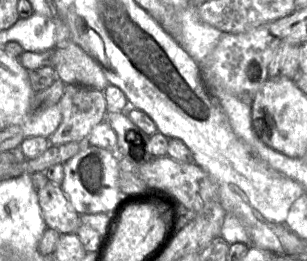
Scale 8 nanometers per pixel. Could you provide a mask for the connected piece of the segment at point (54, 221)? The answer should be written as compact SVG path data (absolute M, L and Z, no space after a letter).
M49 181L37 192L47 227L60 234L76 233L81 224L80 215L72 208L62 188Z

